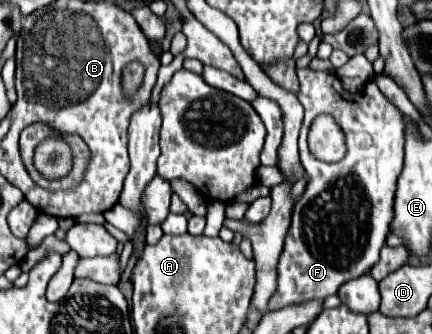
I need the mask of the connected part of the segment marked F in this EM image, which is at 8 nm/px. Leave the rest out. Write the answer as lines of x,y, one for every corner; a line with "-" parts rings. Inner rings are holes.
297,68
299,92
297,98
305,108
305,118
299,134
299,154
301,164
309,176
309,184
299,202
295,202
293,218
289,232
285,236
285,246
277,264
277,290
271,296
269,310
279,310
289,304
307,302
313,298
327,298
337,294
339,286
367,274
377,258
379,250
385,246
387,234
391,232
389,222
393,220
393,198
397,188
397,178
403,168
403,144
405,144
405,122
403,114
383,96
377,84
367,84
361,92
347,92
341,86
341,80
331,72
-
319,114
331,114
337,126
343,130
347,138
347,154
339,162
323,162
315,158
309,150
307,136
313,120

